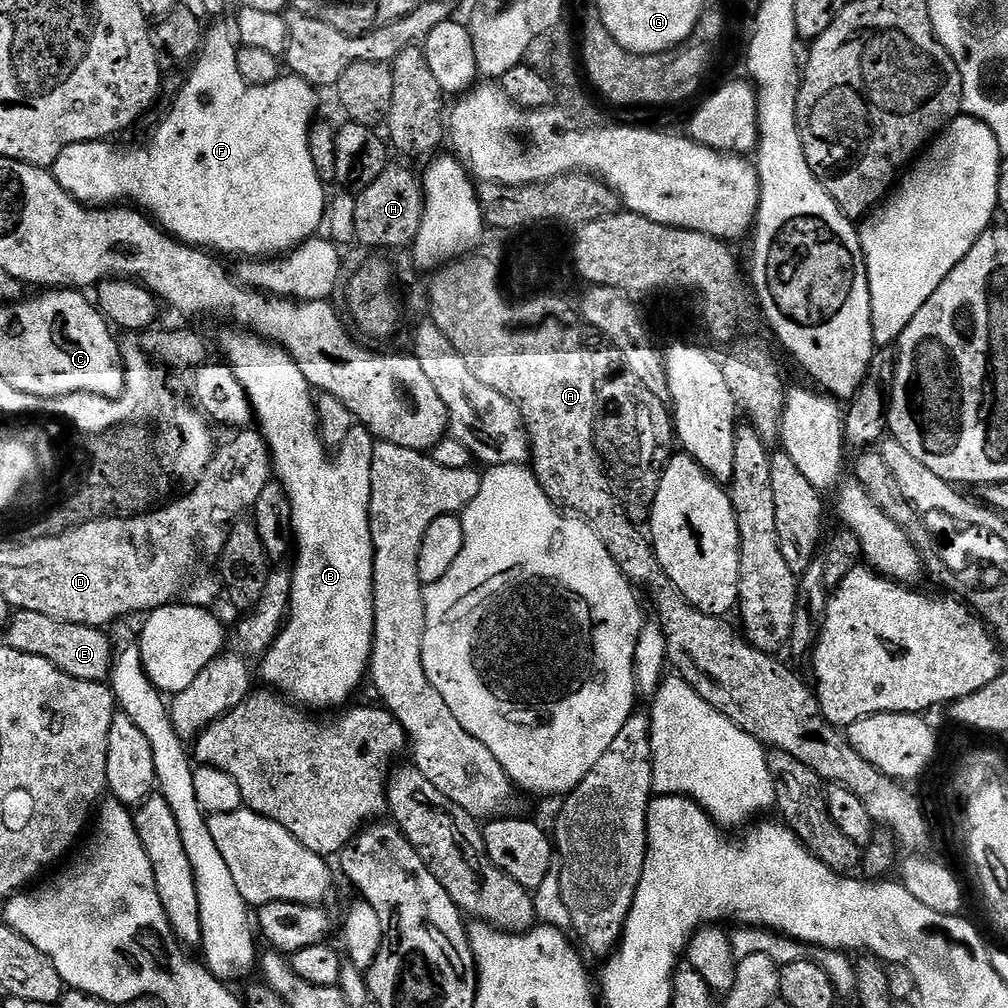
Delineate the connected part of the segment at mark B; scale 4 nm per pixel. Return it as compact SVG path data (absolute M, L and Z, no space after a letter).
M235 330L236 332L224 332L220 336L220 348L224 351L223 359L226 361L229 368L232 369L232 373L238 378L238 382L242 382L242 386L246 390L246 394L250 398L250 402L252 403L252 411L254 413L255 423L258 425L259 431L262 433L264 440L269 446L270 455L272 458L272 466L274 469L275 479L283 486L286 490L286 494L290 498L290 510L292 511L292 534L294 537L294 556L296 552L296 565L290 568L292 574L292 603L288 610L288 615L286 617L286 623L281 627L280 632L276 635L276 640L268 647L267 652L263 653L262 659L264 660L260 664L260 672L258 668L258 676L265 680L267 687L272 690L279 690L285 697L291 698L297 705L303 706L308 710L316 710L312 708L336 708L335 710L340 710L345 707L349 703L348 699L351 698L352 695L356 692L356 687L359 686L360 683L365 683L366 677L370 672L370 661L372 658L372 643L374 642L374 582L372 579L374 578L374 570L372 569L372 563L374 562L374 542L372 541L372 535L370 534L370 494L372 493L372 487L370 486L370 466L372 465L372 455L374 454L374 437L371 432L368 431L367 428L363 426L357 426L350 430L350 438L346 438L346 442L342 442L342 446L335 453L336 456L331 460L329 453L326 451L324 444L320 441L320 426L316 419L316 405L314 403L314 392L313 389L306 382L306 378L302 374L302 370L298 370L298 366L294 361L290 358L290 354L284 351L283 348L277 346L272 342L265 342L260 339L259 336L255 334L249 334L244 330Z

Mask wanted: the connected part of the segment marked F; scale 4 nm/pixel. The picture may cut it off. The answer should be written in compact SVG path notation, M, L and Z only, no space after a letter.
M216 24L207 29L200 55L191 65L192 73L184 84L184 89L176 96L168 116L160 120L160 125L152 132L152 137L145 144L136 144L133 148L115 148L112 142L93 142L90 144L71 144L58 154L58 158L51 166L52 176L76 200L89 206L116 206L121 202L131 202L137 209L154 217L155 223L167 235L177 239L181 244L191 244L193 248L211 250L213 253L225 252L228 256L248 256L244 258L276 258L281 254L287 254L294 248L300 247L306 240L313 239L316 232L321 231L326 220L326 185L318 178L318 170L314 170L314 162L310 158L310 146L308 145L308 131L312 128L316 112L317 89L307 84L301 76L291 74L281 75L279 80L266 86L254 86L238 74L238 62L236 61L237 45L224 37L224 28Z

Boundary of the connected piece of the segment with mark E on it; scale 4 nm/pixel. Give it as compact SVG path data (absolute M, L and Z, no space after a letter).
M13 611L6 629L6 642L22 654L34 654L46 658L58 670L79 680L109 679L112 670L112 641L107 631L91 628L85 624L62 622L58 618L46 618L46 614Z

